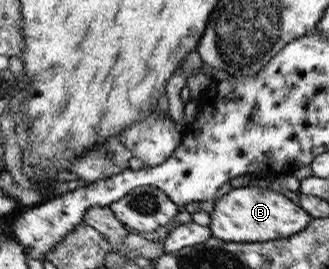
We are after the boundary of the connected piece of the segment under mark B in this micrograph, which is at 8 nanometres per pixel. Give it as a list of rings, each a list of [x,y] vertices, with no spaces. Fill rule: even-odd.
[[[260,186],[232,188],[218,198],[213,208],[214,211],[209,214],[212,219],[209,227],[214,227],[213,237],[232,243],[254,243],[287,238],[300,233],[313,221],[302,207],[298,207],[288,197]]]

